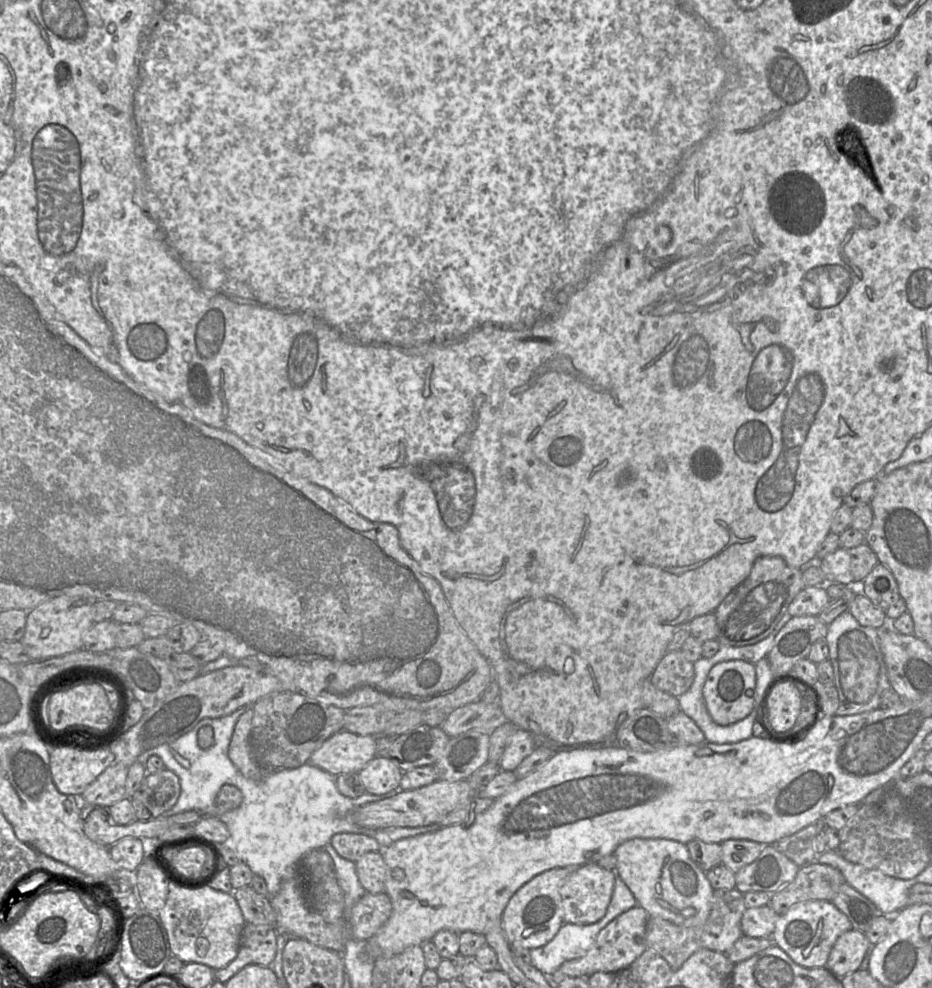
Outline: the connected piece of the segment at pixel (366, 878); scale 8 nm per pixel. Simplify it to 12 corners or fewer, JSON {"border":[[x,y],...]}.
{"border":[[381,850],[355,863],[366,893],[385,892],[387,864]]}

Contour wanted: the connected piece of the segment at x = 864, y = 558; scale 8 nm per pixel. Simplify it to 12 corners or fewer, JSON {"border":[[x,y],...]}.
{"border":[[864,542],[818,562],[826,582],[863,582],[879,560]]}

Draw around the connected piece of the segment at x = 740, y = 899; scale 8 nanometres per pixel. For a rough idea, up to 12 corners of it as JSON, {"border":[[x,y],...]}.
{"border":[[737,888],[714,889],[700,926],[649,916],[646,947],[674,970],[700,949],[726,953],[744,935]]}

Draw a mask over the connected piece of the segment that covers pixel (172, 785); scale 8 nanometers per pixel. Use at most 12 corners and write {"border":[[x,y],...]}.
{"border":[[164,769],[146,774],[130,799],[136,820],[176,804],[180,780]]}

